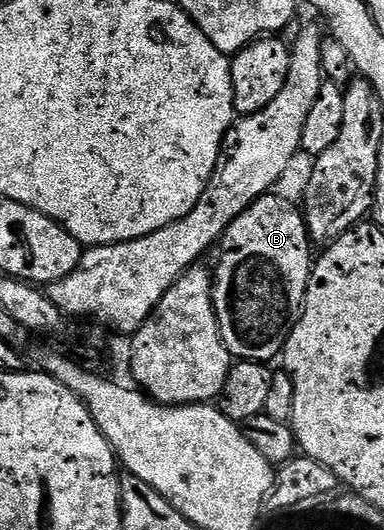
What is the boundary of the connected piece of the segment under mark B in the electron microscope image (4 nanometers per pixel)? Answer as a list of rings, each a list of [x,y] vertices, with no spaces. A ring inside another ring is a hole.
[[[268,193],[260,197],[253,206],[245,209],[245,213],[241,213],[241,217],[237,217],[237,221],[233,221],[233,225],[229,225],[229,229],[224,233],[221,240],[223,252],[219,255],[219,264],[213,267],[213,294],[215,296],[215,312],[219,322],[219,332],[225,341],[225,345],[231,350],[232,356],[239,361],[270,364],[272,362],[271,359],[278,360],[282,356],[283,346],[289,341],[289,337],[301,317],[303,302],[307,296],[307,282],[311,276],[313,266],[313,254],[311,255],[313,240],[307,234],[307,220],[302,210],[296,204],[294,207],[289,200],[282,199],[281,196],[275,194],[279,193]]]

